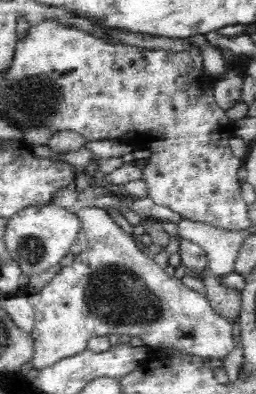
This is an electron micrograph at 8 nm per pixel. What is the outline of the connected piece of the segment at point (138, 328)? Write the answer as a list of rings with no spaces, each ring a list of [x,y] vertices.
[[[87,204],[87,207],[81,207],[79,209],[78,217],[82,223],[81,227],[86,231],[88,237],[88,246],[75,255],[72,265],[61,267],[60,272],[53,277],[39,293],[41,301],[37,303],[35,307],[35,323],[32,329],[31,337],[33,338],[33,347],[34,347],[34,357],[32,362],[28,367],[34,367],[35,369],[43,369],[43,367],[49,367],[61,359],[66,359],[67,357],[73,357],[82,353],[82,351],[88,346],[88,341],[91,338],[96,338],[97,336],[109,336],[111,333],[127,333],[131,337],[141,337],[144,341],[145,346],[149,347],[150,350],[154,351],[157,348],[159,343],[171,343],[175,349],[177,349],[182,354],[190,354],[193,356],[201,357],[202,359],[214,359],[223,361],[229,353],[239,346],[238,339],[235,337],[232,332],[233,324],[224,317],[221,317],[213,308],[212,304],[209,303],[209,300],[206,298],[205,292],[195,291],[192,288],[185,287],[185,284],[182,282],[182,279],[174,276],[169,276],[159,264],[155,263],[153,259],[149,259],[147,255],[143,255],[133,238],[123,232],[123,229],[111,219],[109,214],[105,212],[105,209],[97,208],[95,204]]]

